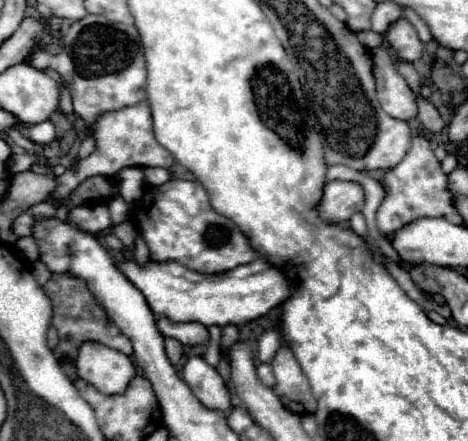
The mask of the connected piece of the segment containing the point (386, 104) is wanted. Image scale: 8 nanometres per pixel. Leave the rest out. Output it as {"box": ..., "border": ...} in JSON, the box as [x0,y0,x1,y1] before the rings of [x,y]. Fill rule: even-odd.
{"box":[373,45,417,121],"border":[[[383,45],[373,49],[373,73],[377,79],[377,97],[383,111],[401,121],[415,119],[417,97],[411,93],[411,87],[407,81],[403,81],[395,65],[391,65],[391,57]]]}

